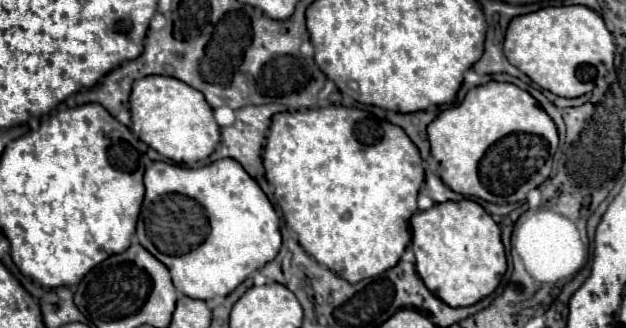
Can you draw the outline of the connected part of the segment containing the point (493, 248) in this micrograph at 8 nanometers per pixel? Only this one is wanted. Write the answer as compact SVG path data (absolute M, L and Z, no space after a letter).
M446 201L412 217L412 251L424 285L450 307L468 307L490 295L506 273L500 227L474 201Z

